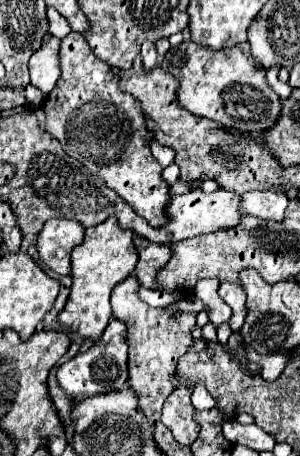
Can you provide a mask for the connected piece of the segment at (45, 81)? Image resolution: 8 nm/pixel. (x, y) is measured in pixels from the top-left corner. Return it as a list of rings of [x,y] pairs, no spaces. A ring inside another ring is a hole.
[[[49,36],[47,42],[43,44],[43,48],[37,50],[29,62],[31,84],[37,86],[45,94],[49,94],[55,88],[55,84],[61,76],[59,46],[61,46],[61,40],[55,36]]]

